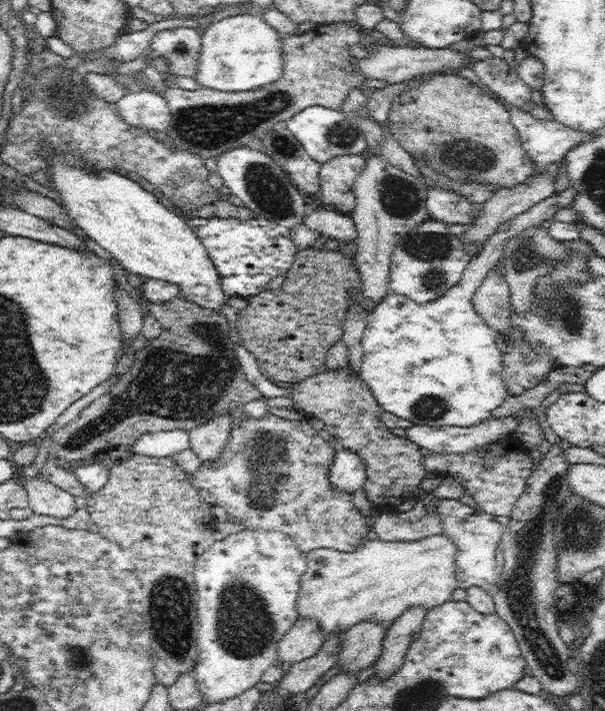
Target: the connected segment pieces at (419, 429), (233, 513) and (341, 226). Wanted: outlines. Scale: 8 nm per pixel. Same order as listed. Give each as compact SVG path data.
M507 416L504 418L490 417L480 422L480 424L468 427L410 425L405 430L406 440L415 442L418 447L428 449L430 453L454 455L467 454L482 446L500 442L503 439L511 440L518 425L516 417Z
M269 412L264 414L262 418L250 418L243 416L233 425L230 434L230 439L228 440L224 451L221 453L221 458L218 459L216 463L202 463L200 469L192 477L190 477L191 484L194 487L198 490L207 490L209 494L214 497L214 500L216 501L215 505L225 508L226 511L228 511L228 515L244 523L245 528L282 531L290 535L290 538L296 541L298 549L300 549L300 551L304 554L319 548L331 548L339 550L340 552L352 552L358 546L364 544L362 538L364 538L364 536L366 536L366 534L370 531L370 526L366 526L366 524L369 523L369 520L362 514L362 512L355 508L353 504L353 494L338 492L334 489L334 487L332 487L332 485L330 485L330 481L328 481L328 474L335 460L336 451L333 450L334 445L329 444L328 441L323 440L320 436L318 436L318 431L310 425L308 418L303 418L301 421L287 420L276 417Z
M306 205L303 224L308 228L319 231L330 240L344 241L345 243L357 242L358 234L352 217L341 215L326 206Z

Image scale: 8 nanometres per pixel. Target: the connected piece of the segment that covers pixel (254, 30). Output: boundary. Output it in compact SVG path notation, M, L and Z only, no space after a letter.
M242 13L220 20L202 34L200 43L200 64L195 80L203 87L224 92L244 92L276 82L284 72L284 45L279 33L267 24L262 15Z

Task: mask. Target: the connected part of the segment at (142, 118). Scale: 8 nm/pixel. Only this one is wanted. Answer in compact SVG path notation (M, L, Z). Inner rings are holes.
M140 88L132 90L116 103L124 121L144 130L166 130L171 111L163 96Z

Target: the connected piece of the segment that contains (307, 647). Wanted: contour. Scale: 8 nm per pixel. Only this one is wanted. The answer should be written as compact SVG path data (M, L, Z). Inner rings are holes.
M298 617L278 641L278 659L294 664L310 658L319 651L326 639L320 623L310 617Z

